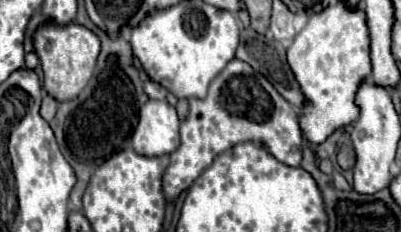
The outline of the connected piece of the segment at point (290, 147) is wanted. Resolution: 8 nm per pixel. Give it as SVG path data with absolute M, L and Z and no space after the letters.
M233 59L221 75L213 79L205 99L189 99L189 115L181 123L181 145L169 155L171 163L163 175L165 199L177 199L219 153L243 141L265 145L285 165L299 165L303 157L303 137L297 125L299 111L285 101L261 73L253 71L249 63Z

